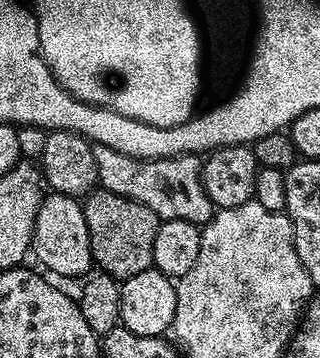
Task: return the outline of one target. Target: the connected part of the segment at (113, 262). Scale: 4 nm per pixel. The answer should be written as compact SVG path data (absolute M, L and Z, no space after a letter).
M94 189L89 192L83 206L87 233L91 237L93 262L98 270L106 272L113 279L124 281L152 268L155 233L160 229L162 220L151 213L147 205L119 197L119 193Z

